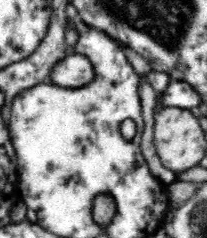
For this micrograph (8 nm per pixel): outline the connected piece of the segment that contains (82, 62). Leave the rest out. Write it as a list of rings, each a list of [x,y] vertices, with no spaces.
[[[81,54],[65,55],[57,65],[49,71],[48,83],[65,88],[79,88],[88,85],[92,71],[91,60]]]

